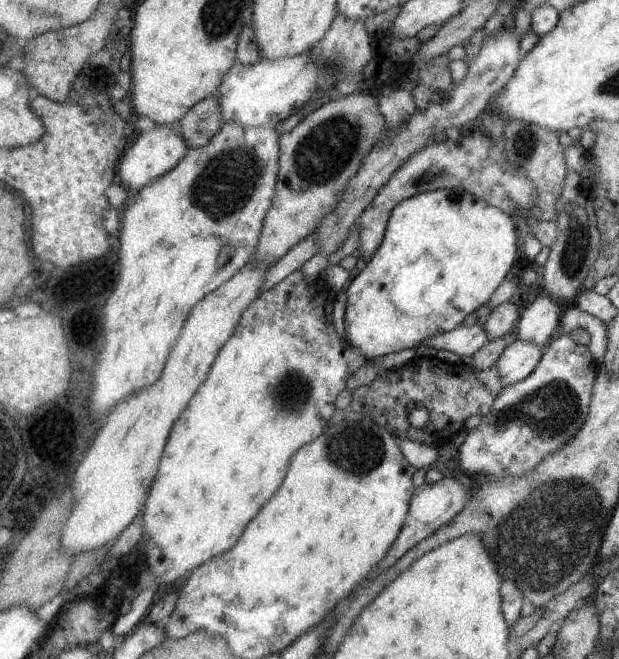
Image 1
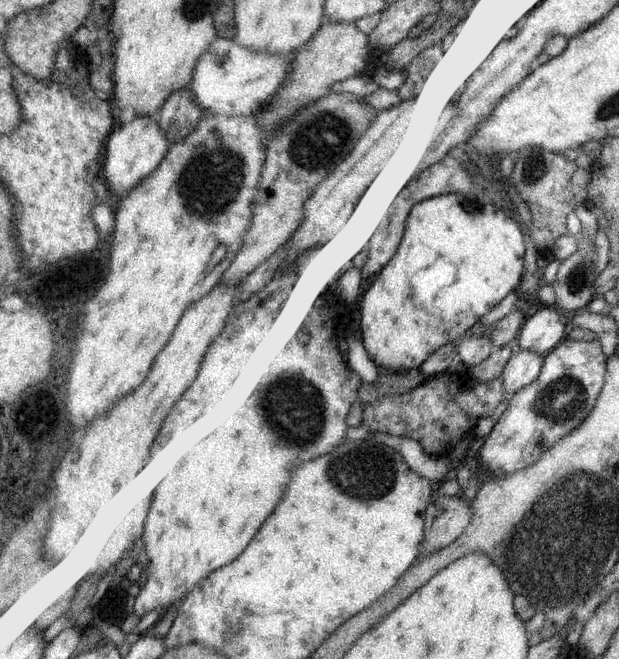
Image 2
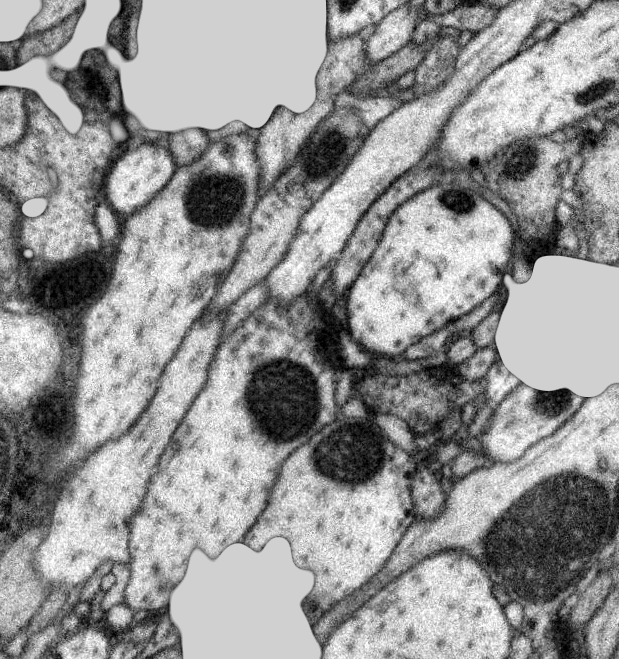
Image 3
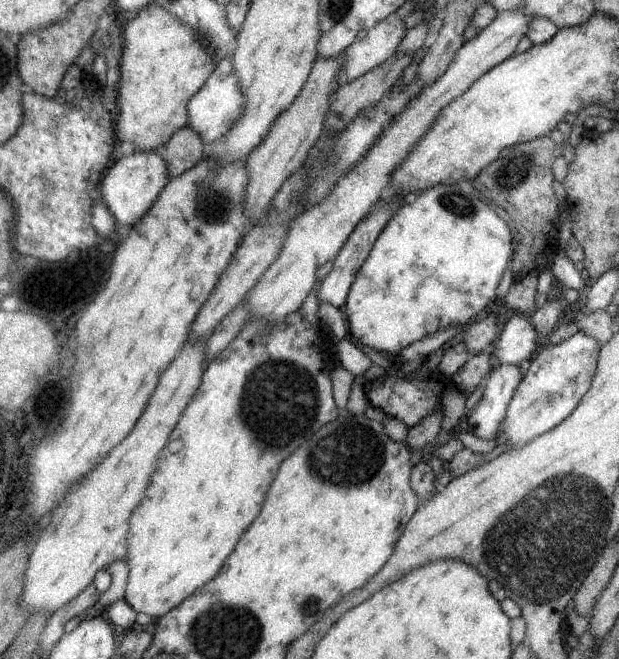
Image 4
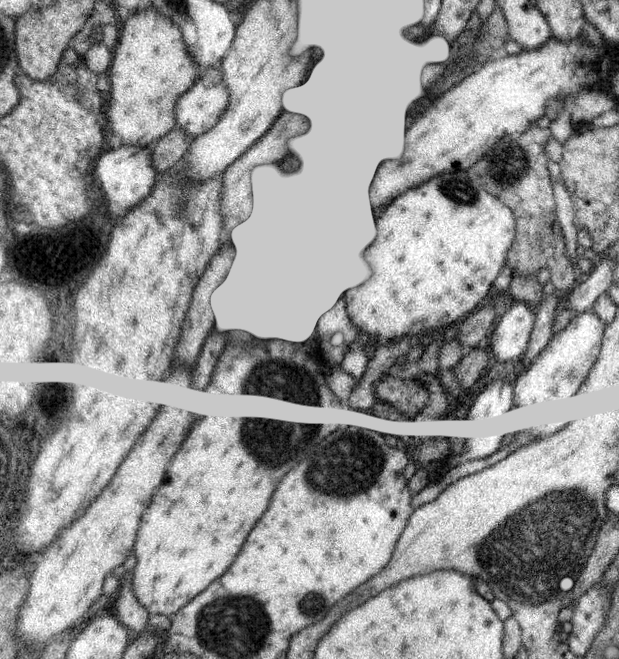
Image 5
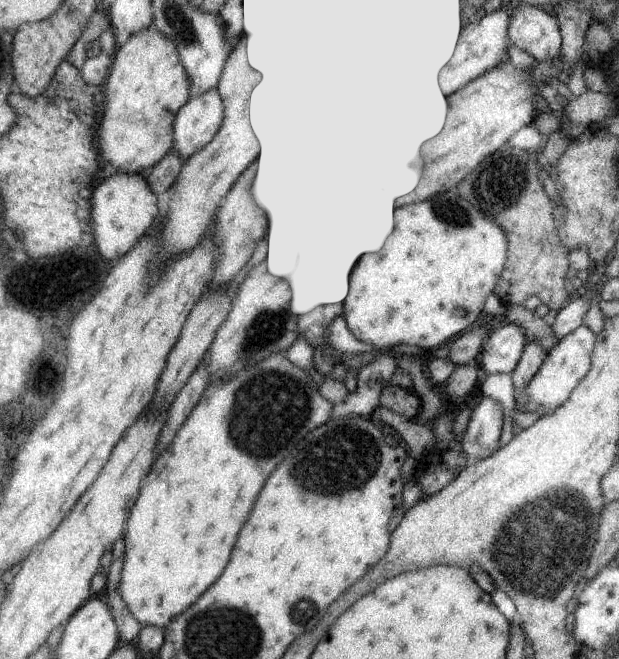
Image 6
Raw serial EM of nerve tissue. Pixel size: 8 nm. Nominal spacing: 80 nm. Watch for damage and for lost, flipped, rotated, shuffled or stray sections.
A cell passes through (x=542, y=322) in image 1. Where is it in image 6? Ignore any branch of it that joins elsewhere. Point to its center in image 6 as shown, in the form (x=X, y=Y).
(x=504, y=350)

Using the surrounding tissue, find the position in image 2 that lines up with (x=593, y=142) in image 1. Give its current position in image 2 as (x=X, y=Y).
(x=602, y=160)

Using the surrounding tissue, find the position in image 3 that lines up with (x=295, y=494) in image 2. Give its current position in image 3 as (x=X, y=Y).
(x=290, y=480)

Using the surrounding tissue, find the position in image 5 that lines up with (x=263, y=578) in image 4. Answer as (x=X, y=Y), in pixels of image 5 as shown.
(x=270, y=572)

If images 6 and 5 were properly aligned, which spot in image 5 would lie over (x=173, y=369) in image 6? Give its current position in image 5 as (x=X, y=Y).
(x=176, y=363)

